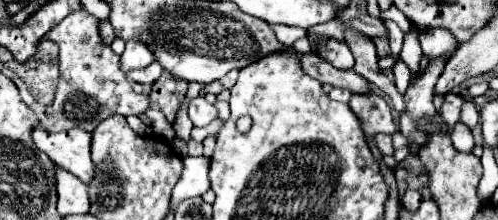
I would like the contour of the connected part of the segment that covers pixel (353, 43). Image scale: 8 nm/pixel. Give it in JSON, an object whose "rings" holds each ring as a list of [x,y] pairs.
{"rings":[[[343,27],[345,29],[345,43],[349,45],[353,57],[355,57],[355,71],[363,73],[363,77],[367,77],[371,83],[375,83],[383,93],[387,93],[393,101],[393,107],[401,113],[405,109],[405,101],[403,95],[399,95],[399,91],[395,89],[393,81],[389,81],[385,75],[379,75],[379,67],[377,67],[377,51],[375,51],[375,43],[371,37],[353,31],[351,27]]]}

